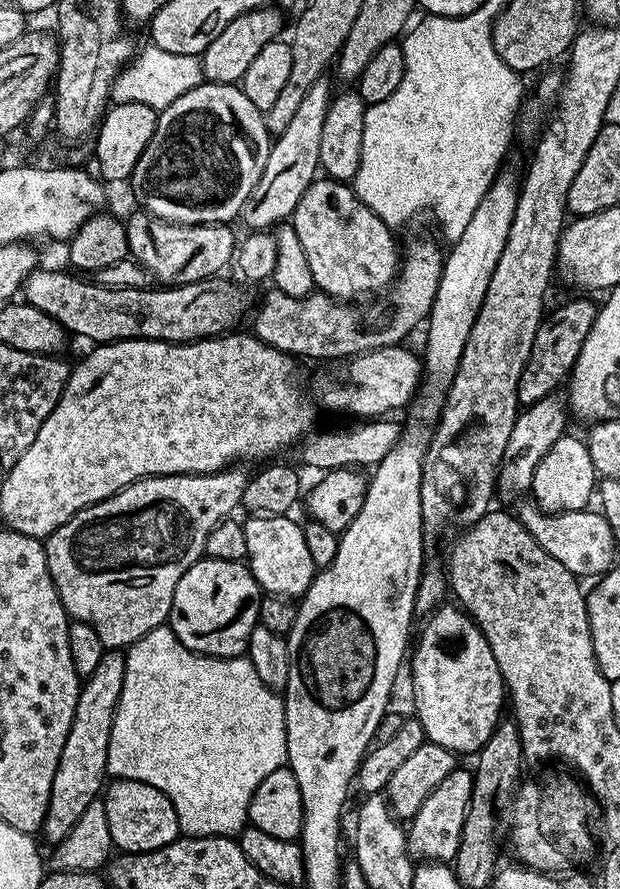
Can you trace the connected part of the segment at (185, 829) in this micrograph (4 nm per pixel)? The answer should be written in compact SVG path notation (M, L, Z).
M161 626L150 630L142 638L128 645L126 655L126 678L122 678L122 694L118 698L118 706L114 714L114 726L110 730L110 746L108 747L108 776L118 780L137 780L154 786L174 806L176 817L180 823L181 833L189 836L226 836L235 837L244 831L248 824L248 807L250 798L254 798L254 790L274 770L285 767L288 762L286 750L286 718L284 717L284 701L281 693L271 692L258 678L258 670L254 670L247 655L231 656L230 659L217 656L200 656L191 652L174 634L174 630Z

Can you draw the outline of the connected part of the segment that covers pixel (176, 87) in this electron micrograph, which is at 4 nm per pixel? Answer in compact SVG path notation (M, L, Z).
M151 46L139 49L138 54L124 65L112 84L110 97L112 104L122 102L142 102L142 106L150 106L157 110L170 106L174 98L182 98L186 90L194 90L205 83L204 71L200 65L200 56L190 54L169 54L167 50L158 50Z

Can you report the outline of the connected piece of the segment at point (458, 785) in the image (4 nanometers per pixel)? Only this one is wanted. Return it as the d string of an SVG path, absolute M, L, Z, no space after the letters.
M464 766L456 767L453 772L422 802L418 814L407 825L408 851L413 857L427 858L432 862L452 862L458 854L462 838L462 826L468 813L468 803L472 797L472 772Z

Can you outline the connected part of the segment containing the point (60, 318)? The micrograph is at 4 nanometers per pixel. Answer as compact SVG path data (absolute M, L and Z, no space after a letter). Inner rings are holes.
M37 267L24 282L23 299L38 306L42 314L50 314L50 318L64 327L65 333L96 340L92 342L97 345L113 340L165 340L167 344L208 340L211 336L231 333L235 329L232 327L248 312L247 294L238 285L220 280L224 278L179 286L108 288L99 282L87 284L79 280L84 278L68 272Z

